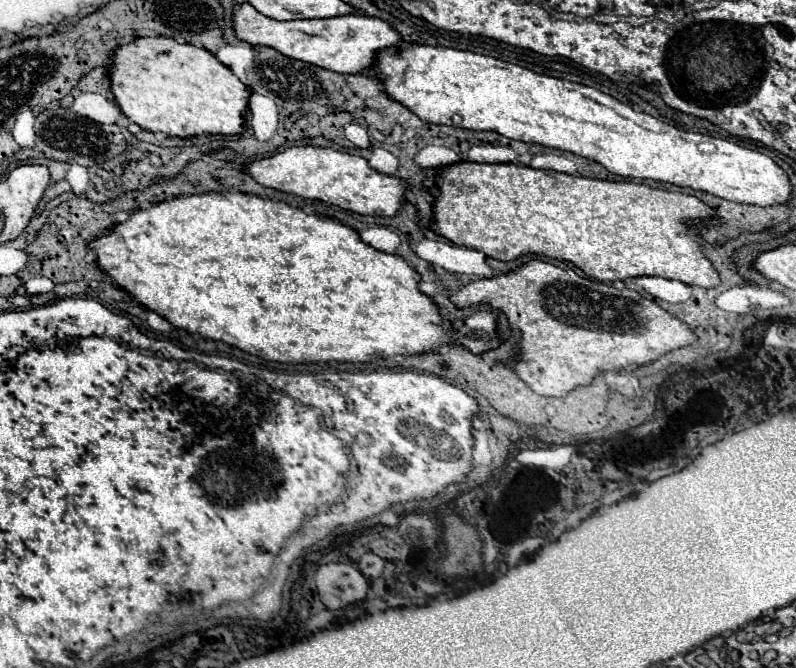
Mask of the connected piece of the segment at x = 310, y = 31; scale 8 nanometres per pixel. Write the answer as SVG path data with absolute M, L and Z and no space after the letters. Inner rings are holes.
M242 3L232 15L234 33L240 41L250 45L264 45L280 51L290 59L300 59L334 73L360 73L370 69L374 55L380 47L392 47L402 37L386 23L366 15L342 15L328 19L300 19L300 21L274 21L260 15L252 5Z

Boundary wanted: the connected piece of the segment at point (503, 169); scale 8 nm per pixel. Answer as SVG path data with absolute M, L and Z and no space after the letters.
M458 161L454 165L438 169L438 179L442 179L442 181L436 181L436 187L440 189L440 197L434 197L434 207L432 207L434 221L430 223L430 229L436 235L448 239L450 243L460 245L460 247L476 249L476 251L484 253L486 257L500 259L500 261L512 261L512 259L516 259L520 255L542 255L542 257L558 259L558 261L568 261L568 263L576 265L580 271L584 271L590 279L598 279L598 281L624 281L624 279L640 277L640 275L656 275L656 277L676 279L676 281L682 281L686 285L698 285L698 287L714 287L720 281L718 273L712 267L712 263L702 255L700 245L694 241L694 233L692 233L694 229L690 225L686 225L686 219L692 219L692 217L712 217L714 209L706 207L704 203L700 203L692 195L652 189L648 185L638 185L638 183L630 183L630 181L600 181L600 179L590 179L590 177L564 175L564 173L558 173L558 171L552 171L552 179L550 179L548 171L532 169L528 165L518 165L518 163L492 165L492 163Z

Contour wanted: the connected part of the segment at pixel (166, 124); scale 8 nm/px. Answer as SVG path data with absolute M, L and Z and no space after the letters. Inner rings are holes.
M138 37L126 45L120 45L112 57L110 91L122 109L122 113L148 131L162 131L166 135L190 137L202 133L236 135L244 131L244 111L248 107L250 93L246 85L224 67L212 53L190 43L178 43L172 37Z

